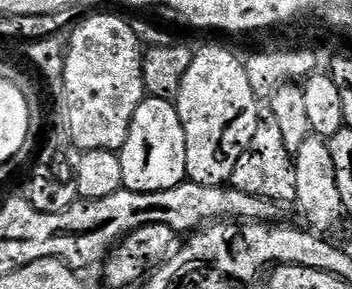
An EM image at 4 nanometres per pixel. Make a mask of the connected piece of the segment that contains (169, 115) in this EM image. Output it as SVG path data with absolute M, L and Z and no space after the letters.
M145 96L138 111L134 111L134 119L130 123L130 135L126 135L126 143L118 152L122 163L122 179L125 189L149 193L150 191L166 191L170 187L181 185L188 175L186 171L186 135L182 131L182 119L178 119L175 104L166 99Z

